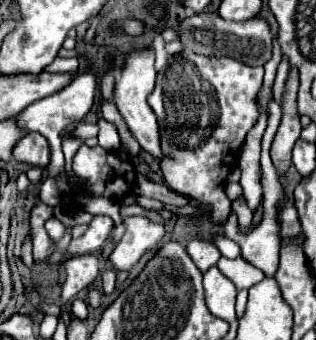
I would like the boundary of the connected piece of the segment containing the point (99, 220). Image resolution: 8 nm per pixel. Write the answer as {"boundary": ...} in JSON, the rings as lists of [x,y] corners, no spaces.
{"boundary":[[[95,215],[87,227],[87,231],[77,237],[77,239],[71,239],[69,243],[69,251],[73,255],[89,255],[97,249],[101,249],[101,245],[105,243],[105,239],[109,237],[113,229],[113,221],[111,217],[107,215]]]}

